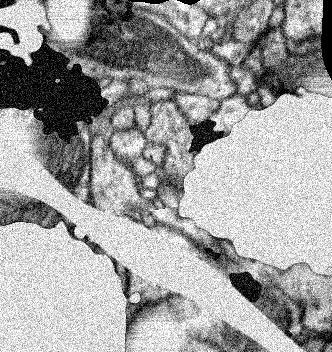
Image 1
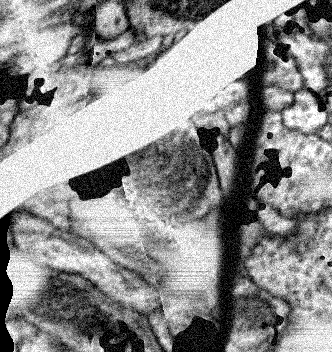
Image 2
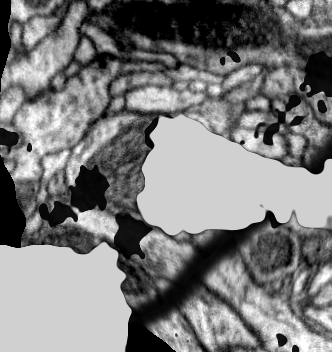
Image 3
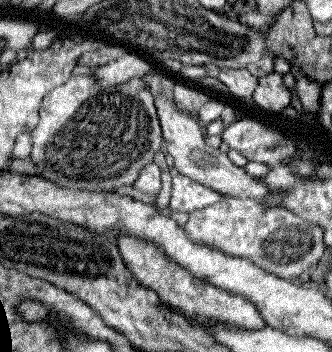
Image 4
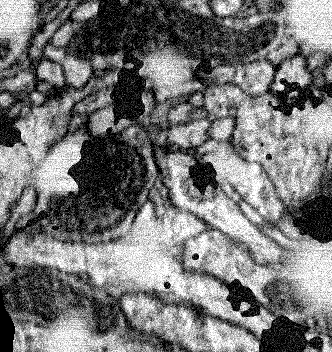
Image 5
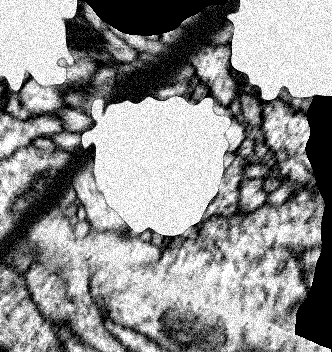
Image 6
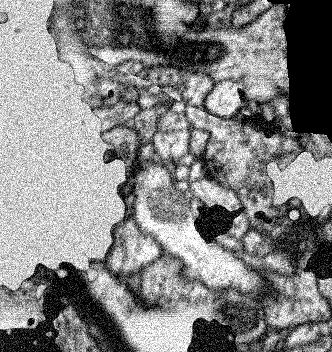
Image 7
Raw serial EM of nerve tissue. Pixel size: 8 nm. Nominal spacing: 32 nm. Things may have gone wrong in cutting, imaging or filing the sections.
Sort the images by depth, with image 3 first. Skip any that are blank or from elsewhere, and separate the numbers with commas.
3, 7, 5, 4, 1, 2, 6

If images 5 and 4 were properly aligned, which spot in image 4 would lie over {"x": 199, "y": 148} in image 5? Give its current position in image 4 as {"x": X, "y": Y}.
{"x": 204, "y": 113}

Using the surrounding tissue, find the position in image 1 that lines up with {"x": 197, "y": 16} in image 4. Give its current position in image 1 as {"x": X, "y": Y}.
{"x": 173, "y": 41}

